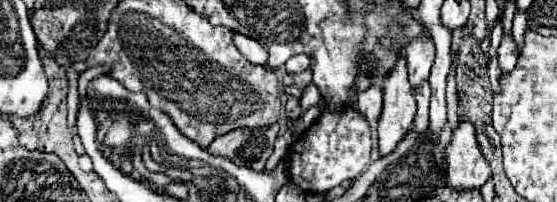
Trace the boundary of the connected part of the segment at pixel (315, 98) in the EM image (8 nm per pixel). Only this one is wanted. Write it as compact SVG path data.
M310 84L306 90L304 90L304 96L302 96L302 100L300 100L300 104L302 104L302 114L304 116L304 112L310 108L310 106L314 106L314 104L318 104L320 102L320 92L318 92L318 88L314 86L314 84Z

